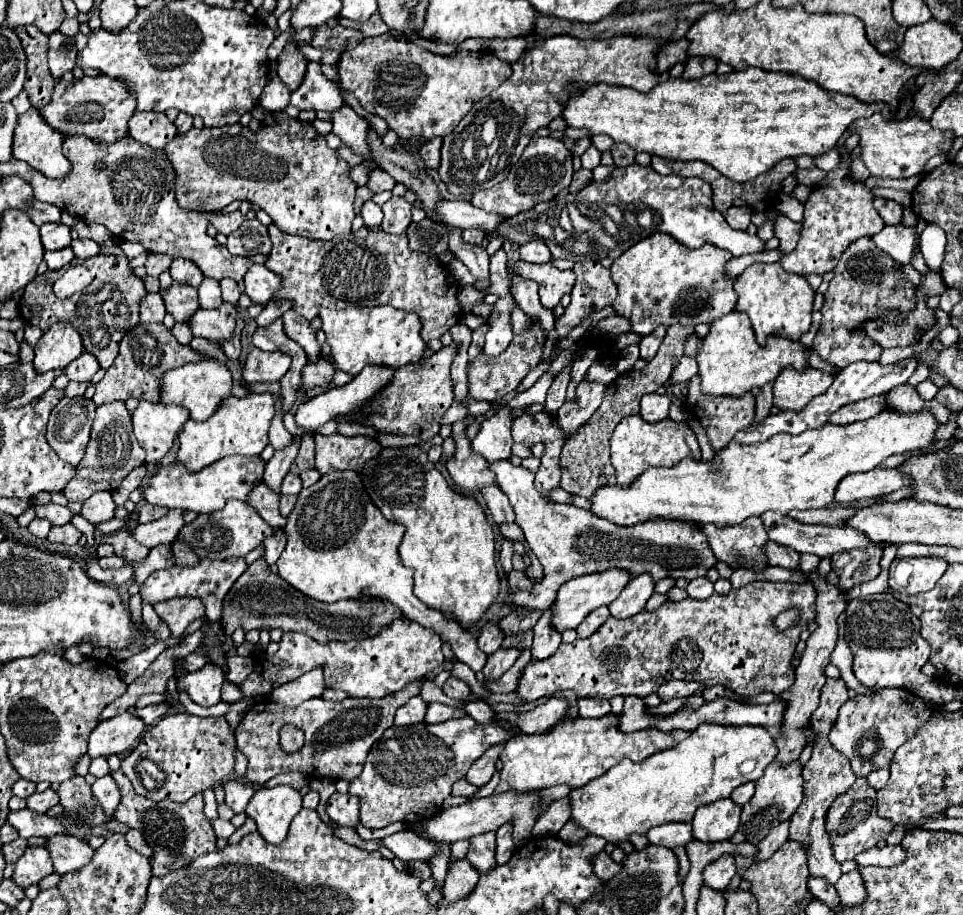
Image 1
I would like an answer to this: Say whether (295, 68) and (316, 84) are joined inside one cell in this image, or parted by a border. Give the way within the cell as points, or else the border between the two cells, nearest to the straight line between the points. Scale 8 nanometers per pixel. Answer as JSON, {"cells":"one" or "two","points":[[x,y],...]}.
{"cells":"two","points":[[291,91],[297,90],[298,86],[300,86],[300,84],[302,83],[302,80],[304,80],[304,76],[306,75],[306,68],[309,61]]}

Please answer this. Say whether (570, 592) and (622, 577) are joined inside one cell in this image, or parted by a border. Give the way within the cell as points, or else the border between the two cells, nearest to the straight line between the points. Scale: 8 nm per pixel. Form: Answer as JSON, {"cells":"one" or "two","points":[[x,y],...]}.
{"cells":"one","points":[[592,583]]}

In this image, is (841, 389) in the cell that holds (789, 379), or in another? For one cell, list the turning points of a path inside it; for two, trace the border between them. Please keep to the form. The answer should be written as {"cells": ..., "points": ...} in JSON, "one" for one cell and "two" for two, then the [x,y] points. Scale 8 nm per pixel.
{"cells":"two","points":[[779,409],[803,410],[804,406],[807,406],[808,402],[812,401],[812,398],[824,394],[828,390],[834,383],[835,376]]}

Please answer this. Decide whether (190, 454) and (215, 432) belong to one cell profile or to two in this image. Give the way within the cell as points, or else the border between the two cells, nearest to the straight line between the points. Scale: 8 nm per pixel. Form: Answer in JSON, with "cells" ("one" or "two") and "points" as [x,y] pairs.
{"cells":"one","points":[[202,439]]}

